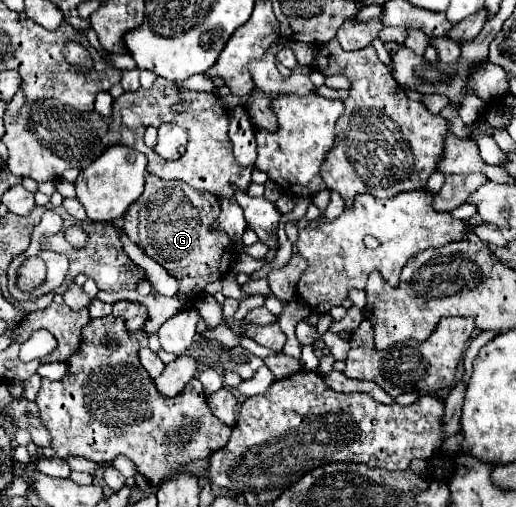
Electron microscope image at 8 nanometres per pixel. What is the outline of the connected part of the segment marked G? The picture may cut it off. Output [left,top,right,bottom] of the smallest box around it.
[123,175,233,303]

